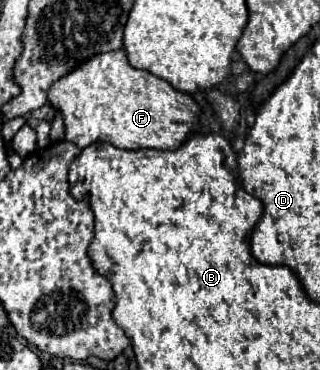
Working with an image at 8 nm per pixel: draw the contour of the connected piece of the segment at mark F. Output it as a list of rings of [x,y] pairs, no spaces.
[[[123,48],[81,62],[67,76],[55,80],[47,96],[49,106],[63,118],[65,140],[79,148],[93,142],[109,142],[127,150],[175,150],[185,142],[199,114],[199,106],[189,94],[175,90],[147,70],[133,68]]]

